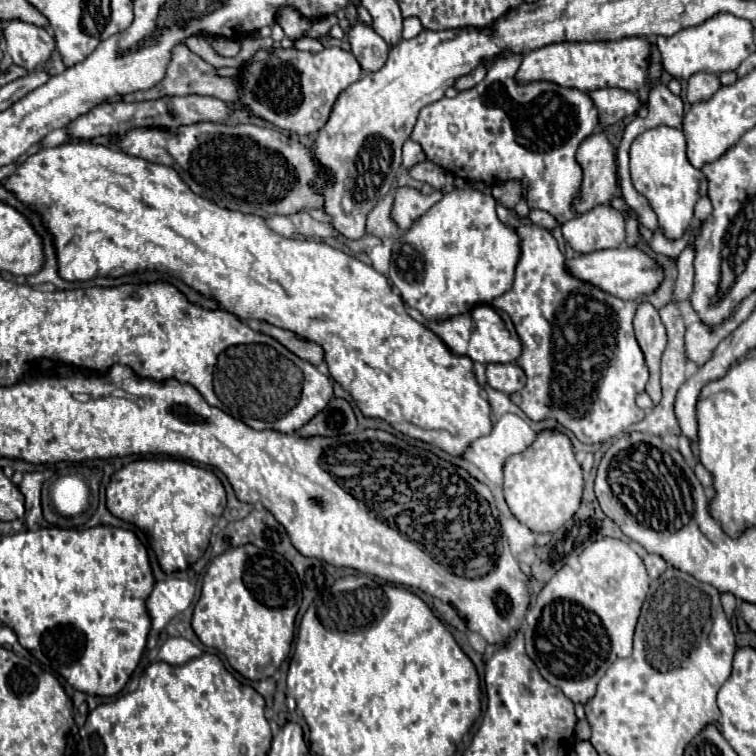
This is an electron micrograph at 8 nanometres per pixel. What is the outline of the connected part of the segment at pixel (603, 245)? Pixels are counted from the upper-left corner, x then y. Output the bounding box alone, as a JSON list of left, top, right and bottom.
[561,203,625,253]

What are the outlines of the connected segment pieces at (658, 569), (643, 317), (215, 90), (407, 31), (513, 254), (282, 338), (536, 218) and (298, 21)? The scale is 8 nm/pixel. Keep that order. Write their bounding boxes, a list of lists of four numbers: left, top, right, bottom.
[[643,555,667,579],[633,303,667,405],[123,43,239,105],[401,17,423,39],[389,189,521,321],[259,321,323,365],[529,209,560,231],[277,7,311,39]]

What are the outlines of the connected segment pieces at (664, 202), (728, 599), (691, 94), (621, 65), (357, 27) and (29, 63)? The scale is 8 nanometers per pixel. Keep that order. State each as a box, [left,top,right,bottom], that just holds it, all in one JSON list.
[[629,125,707,239],[721,593,737,619],[687,73,721,103],[517,37,651,93],[349,21,389,71],[3,21,57,73]]

